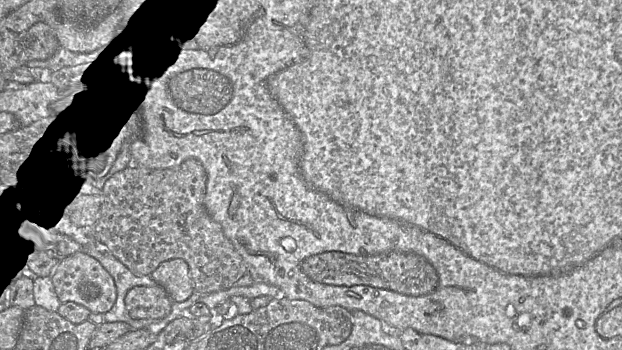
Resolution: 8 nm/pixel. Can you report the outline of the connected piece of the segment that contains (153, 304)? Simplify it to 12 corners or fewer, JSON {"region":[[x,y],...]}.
{"region":[[136,286],[125,297],[133,319],[163,319],[172,310],[164,288]]}

